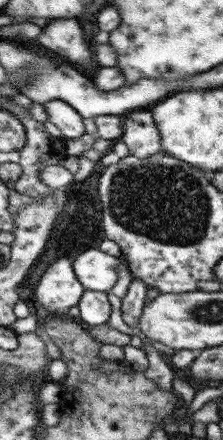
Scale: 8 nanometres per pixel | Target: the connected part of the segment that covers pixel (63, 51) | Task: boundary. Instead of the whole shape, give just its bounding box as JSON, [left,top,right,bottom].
[37,18,92,70]

